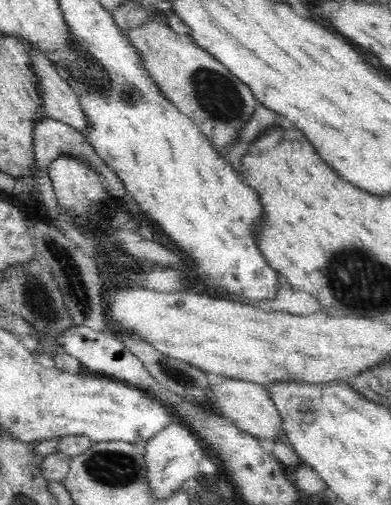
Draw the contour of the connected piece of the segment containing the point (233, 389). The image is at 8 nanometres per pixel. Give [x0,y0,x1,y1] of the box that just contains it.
[210,378,290,446]

